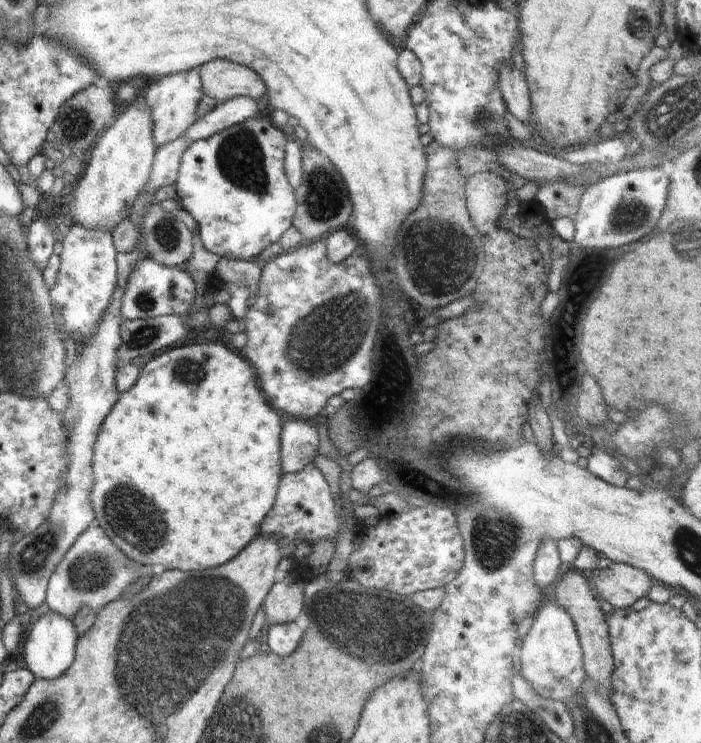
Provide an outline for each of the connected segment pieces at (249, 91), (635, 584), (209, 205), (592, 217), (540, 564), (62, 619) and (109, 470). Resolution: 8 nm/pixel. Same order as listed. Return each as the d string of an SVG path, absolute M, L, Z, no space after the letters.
M216 59L198 68L203 94L219 101L236 97L250 97L260 100L266 92L262 77L251 68Z
M604 562L598 577L595 579L595 584L599 598L604 598L604 600L607 600L613 607L630 609L630 606L632 606L636 600L647 596L653 581L647 572L632 565Z
M248 119L229 126L207 139L194 141L182 154L175 180L180 207L188 211L198 226L198 234L208 252L218 257L249 259L258 256L292 226L297 202L283 169L286 136L271 119Z
M651 167L618 172L585 188L573 218L574 241L584 248L622 248L657 229L669 195L667 168Z
M548 537L541 542L533 564L535 585L543 591L558 576L561 558L557 542Z
M48 611L46 614L38 616L24 644L24 658L27 669L31 670L36 678L55 679L59 677L75 659L77 638L78 634L73 619L54 611Z
M225 338L218 342L208 340L206 344L198 342L181 345L178 348L156 354L141 369L136 384L119 394L119 399L102 423L94 445L93 473L94 486L91 501L95 512L94 523L110 537L117 548L140 564L178 568L181 571L204 570L220 566L234 558L252 539L262 534L261 524L272 510L282 476L281 470L281 432L284 417L266 404L262 390L258 386L256 368L239 351L229 345Z

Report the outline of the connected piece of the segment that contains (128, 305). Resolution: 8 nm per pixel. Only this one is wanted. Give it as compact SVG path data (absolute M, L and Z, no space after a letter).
M146 257L133 269L122 297L121 315L124 320L151 319L160 315L189 315L196 287L183 269L165 267Z

